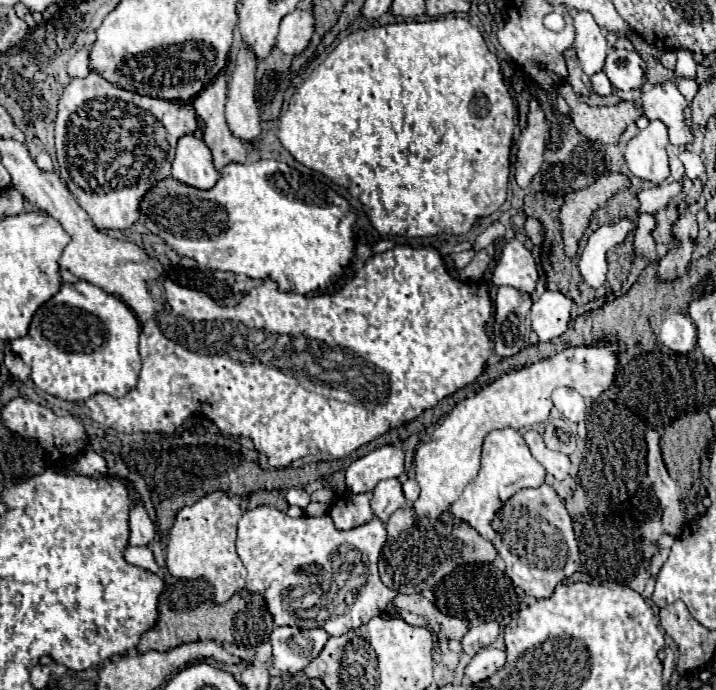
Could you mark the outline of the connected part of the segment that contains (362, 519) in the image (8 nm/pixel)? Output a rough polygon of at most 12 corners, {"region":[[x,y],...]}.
{"region":[[342,494],[330,510],[338,530],[374,518],[372,494]]}

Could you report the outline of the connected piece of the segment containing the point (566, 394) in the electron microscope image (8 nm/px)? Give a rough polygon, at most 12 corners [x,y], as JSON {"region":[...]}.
{"region":[[572,388],[554,390],[554,406],[570,422],[584,420],[584,398]]}

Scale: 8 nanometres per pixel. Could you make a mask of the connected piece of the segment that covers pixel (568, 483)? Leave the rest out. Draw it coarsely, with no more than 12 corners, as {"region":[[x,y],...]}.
{"region":[[546,476],[546,484],[556,490],[560,498],[573,495],[576,482],[566,478],[558,482],[552,476]]}

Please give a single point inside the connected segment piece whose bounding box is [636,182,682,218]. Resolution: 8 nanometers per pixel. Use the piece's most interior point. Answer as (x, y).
(654, 199)

